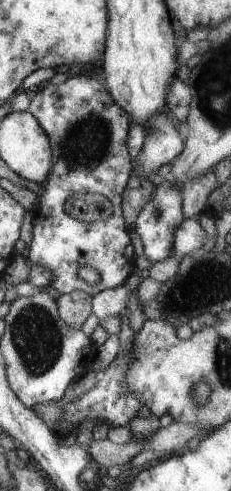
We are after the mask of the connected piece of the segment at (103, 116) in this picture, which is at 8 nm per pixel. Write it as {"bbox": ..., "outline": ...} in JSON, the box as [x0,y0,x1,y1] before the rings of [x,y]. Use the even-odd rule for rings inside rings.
{"bbox":[25,75,135,295],"outline":[[[79,75],[68,78],[62,84],[39,87],[39,91],[30,100],[28,111],[35,115],[45,134],[50,138],[54,164],[50,178],[41,184],[45,188],[45,192],[39,195],[40,204],[32,210],[34,230],[25,258],[29,265],[42,264],[50,270],[52,274],[50,286],[56,288],[61,295],[73,291],[96,295],[102,290],[124,285],[125,280],[128,280],[129,274],[135,268],[135,254],[133,254],[133,246],[131,246],[131,236],[125,228],[122,213],[122,194],[129,178],[131,178],[131,158],[128,153],[131,115],[116,103],[112,95],[107,94],[107,88],[101,82]],[[79,191],[100,192],[103,196],[111,199],[114,213],[107,220],[90,223],[73,219],[65,213],[63,205],[71,195]],[[81,266],[95,268],[100,274],[99,282],[90,284],[81,279],[77,275],[77,270]]]}

